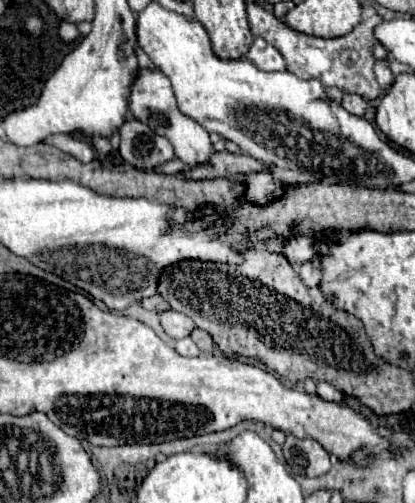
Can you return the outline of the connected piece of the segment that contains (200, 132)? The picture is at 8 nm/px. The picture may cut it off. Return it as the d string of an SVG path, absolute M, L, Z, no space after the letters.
M141 70L139 72L139 76L137 76L137 80L135 80L133 88L131 88L129 110L133 112L133 116L137 120L141 120L145 124L153 122L153 130L173 144L175 156L179 160L183 160L189 168L201 166L201 164L209 162L209 158L213 154L213 144L209 140L207 130L201 124L197 124L195 120L191 120L191 118L187 118L185 114L179 112L177 100L175 100L173 88L171 88L171 82L159 70Z

